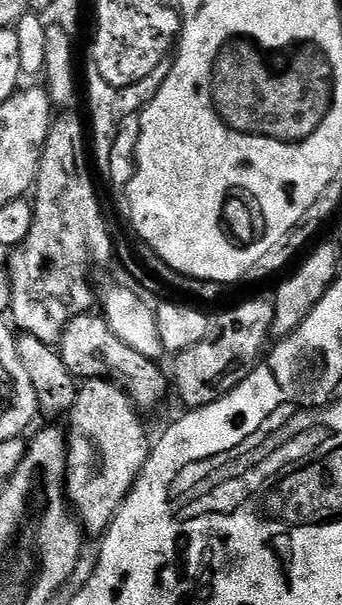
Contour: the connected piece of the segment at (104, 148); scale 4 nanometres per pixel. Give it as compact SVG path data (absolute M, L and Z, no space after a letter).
M164 55L159 59L155 70L135 82L135 84L127 87L113 87L107 83L102 76L99 76L94 70L88 71L87 84L89 86L89 110L91 112L91 120L89 116L89 144L91 147L91 156L96 171L107 176L113 170L113 150L115 148L115 134L119 126L119 118L134 117L138 115L146 106L156 97L157 91L161 90L161 86L165 84L169 78L170 71L173 70L174 57L172 55Z

